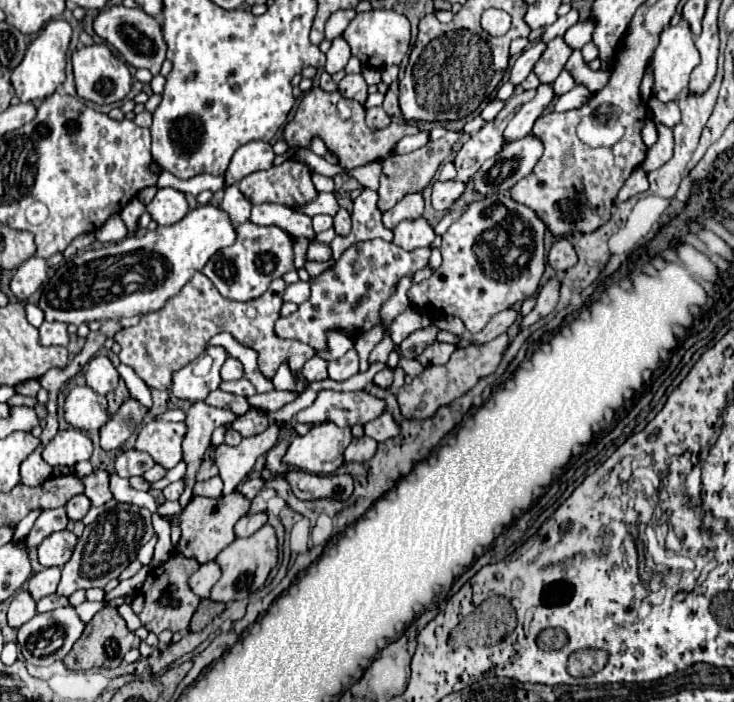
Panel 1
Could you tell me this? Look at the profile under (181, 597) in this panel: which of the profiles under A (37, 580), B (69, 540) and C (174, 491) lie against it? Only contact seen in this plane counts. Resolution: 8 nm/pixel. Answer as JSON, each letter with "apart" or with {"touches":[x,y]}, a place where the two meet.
{"A":"apart","B":"apart","C":"apart"}

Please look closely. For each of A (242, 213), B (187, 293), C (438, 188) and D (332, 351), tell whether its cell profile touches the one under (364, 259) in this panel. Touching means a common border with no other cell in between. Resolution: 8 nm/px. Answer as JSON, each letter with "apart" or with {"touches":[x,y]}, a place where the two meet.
{"A":"apart","B":{"touches":[290,339]},"C":"apart","D":{"touches":[325,338]}}

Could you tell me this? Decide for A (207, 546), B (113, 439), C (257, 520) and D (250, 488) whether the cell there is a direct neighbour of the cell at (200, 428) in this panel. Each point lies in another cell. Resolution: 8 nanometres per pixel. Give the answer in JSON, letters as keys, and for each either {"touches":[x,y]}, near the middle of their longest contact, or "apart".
{"A":{"touches":[187,502]},"B":"apart","C":"apart","D":"apart"}

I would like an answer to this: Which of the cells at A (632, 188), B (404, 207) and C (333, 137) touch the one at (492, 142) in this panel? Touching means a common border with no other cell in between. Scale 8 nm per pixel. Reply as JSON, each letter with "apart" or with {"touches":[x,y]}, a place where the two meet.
{"A":"apart","B":"apart","C":"apart"}

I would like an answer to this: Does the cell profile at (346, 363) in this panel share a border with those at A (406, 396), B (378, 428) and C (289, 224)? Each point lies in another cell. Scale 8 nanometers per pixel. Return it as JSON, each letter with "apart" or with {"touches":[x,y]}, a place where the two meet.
{"A":"apart","B":"apart","C":"apart"}

